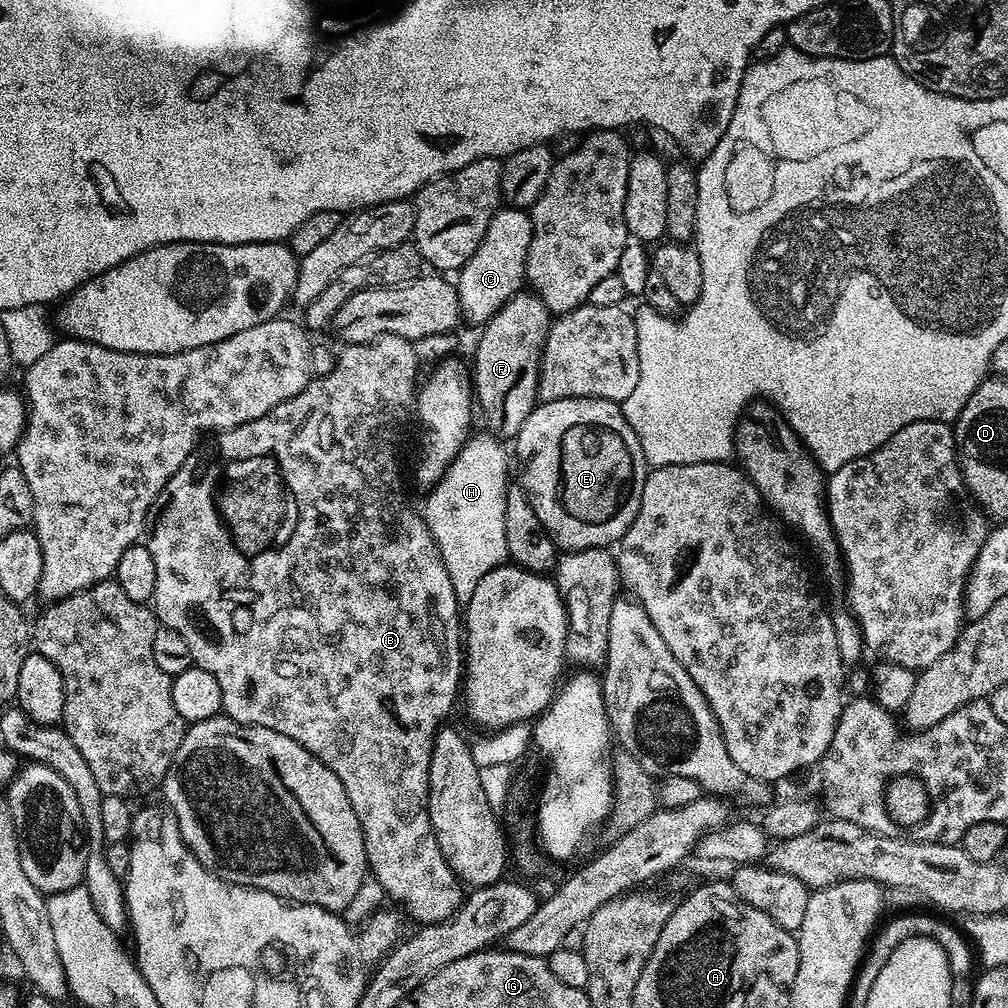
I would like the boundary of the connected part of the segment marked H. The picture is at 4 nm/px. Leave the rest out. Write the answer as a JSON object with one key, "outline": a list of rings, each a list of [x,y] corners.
{"outline":[[[481,430],[477,436],[469,435],[444,477],[432,485],[428,501],[422,507],[424,521],[442,554],[446,574],[450,574],[456,599],[461,602],[468,601],[470,594],[474,594],[474,586],[482,582],[487,572],[508,560],[506,494],[510,452],[500,444],[503,443],[487,430]]]}

